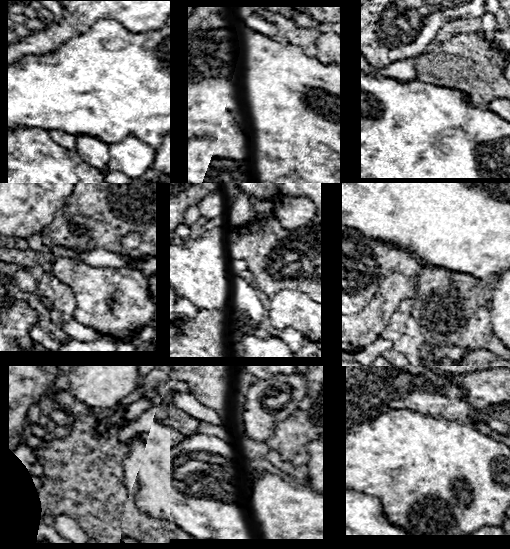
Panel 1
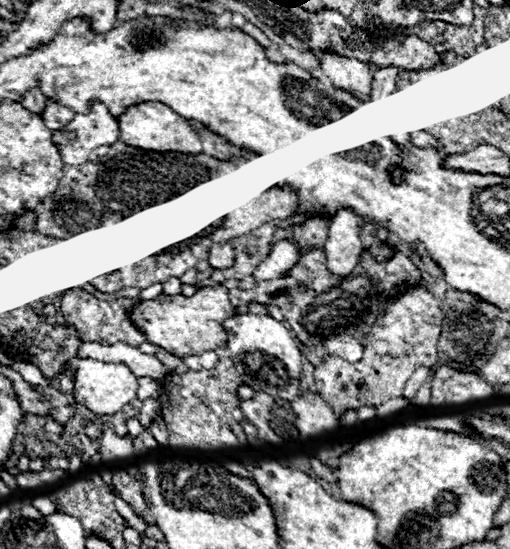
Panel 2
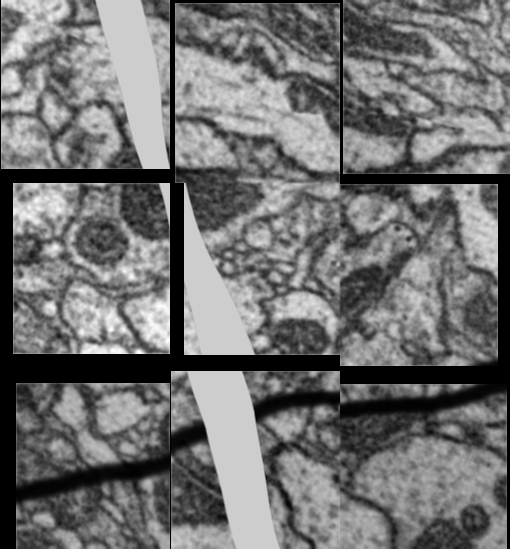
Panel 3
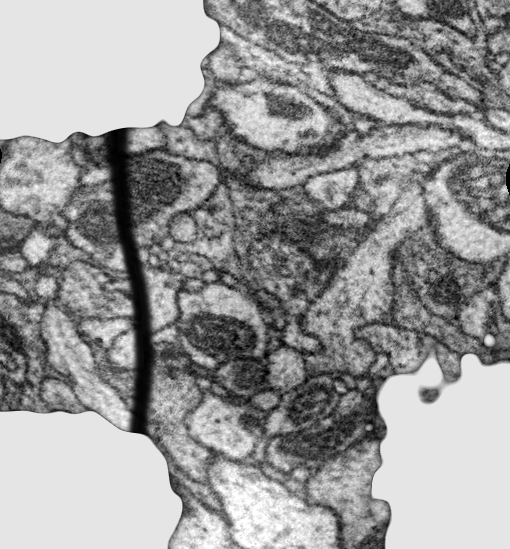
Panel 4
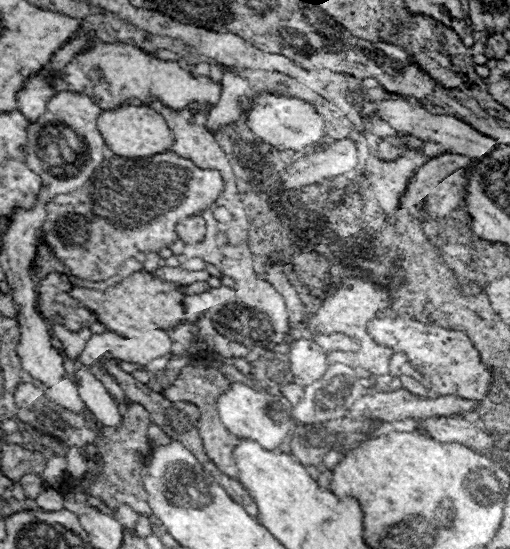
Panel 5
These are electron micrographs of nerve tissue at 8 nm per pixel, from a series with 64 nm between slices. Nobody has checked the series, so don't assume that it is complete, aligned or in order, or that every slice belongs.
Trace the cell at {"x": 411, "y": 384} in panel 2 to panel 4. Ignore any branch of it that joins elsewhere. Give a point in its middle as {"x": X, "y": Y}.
{"x": 382, "y": 361}

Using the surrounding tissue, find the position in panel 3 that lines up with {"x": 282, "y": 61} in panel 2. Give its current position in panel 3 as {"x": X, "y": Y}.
{"x": 293, "y": 66}

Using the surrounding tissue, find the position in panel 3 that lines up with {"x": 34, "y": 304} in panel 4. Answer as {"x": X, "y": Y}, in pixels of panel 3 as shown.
{"x": 34, "y": 326}

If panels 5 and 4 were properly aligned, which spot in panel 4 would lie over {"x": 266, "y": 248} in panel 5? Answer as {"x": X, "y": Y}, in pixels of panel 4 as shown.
{"x": 258, "y": 242}

